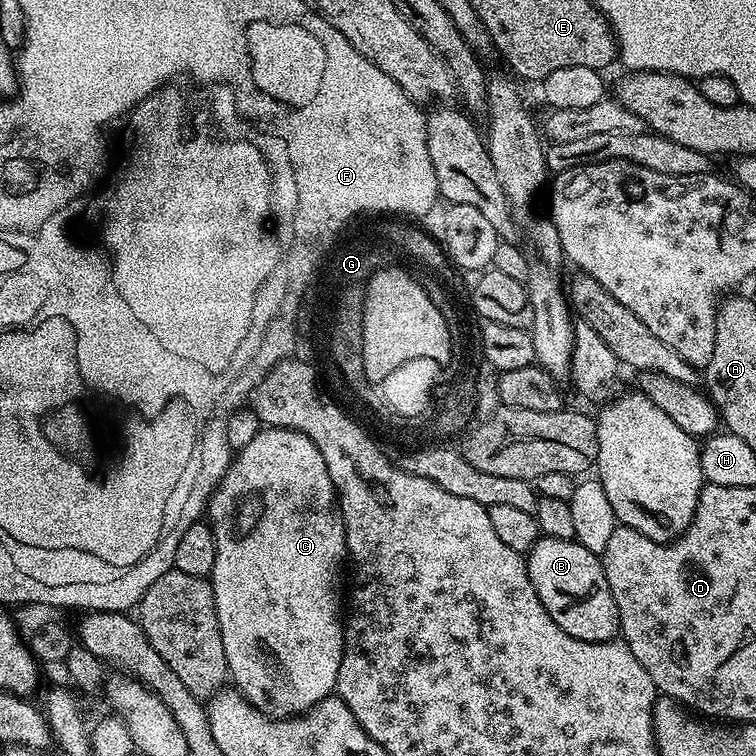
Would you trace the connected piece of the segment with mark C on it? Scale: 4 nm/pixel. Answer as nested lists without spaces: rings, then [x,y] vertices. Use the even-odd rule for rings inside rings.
[[[261,427],[258,434],[246,446],[242,446],[232,458],[232,465],[226,470],[222,482],[214,490],[206,509],[207,523],[212,526],[214,534],[214,570],[210,583],[214,590],[214,606],[218,614],[218,630],[222,638],[222,650],[226,650],[228,674],[235,691],[241,692],[248,701],[262,714],[270,718],[287,718],[299,716],[316,705],[319,700],[333,695],[336,691],[338,666],[344,657],[344,621],[342,608],[340,612],[340,575],[346,568],[348,543],[344,533],[344,521],[336,505],[336,491],[330,482],[330,470],[326,470],[326,462],[322,454],[318,454],[318,446],[306,438],[306,434],[296,432],[292,428]]]

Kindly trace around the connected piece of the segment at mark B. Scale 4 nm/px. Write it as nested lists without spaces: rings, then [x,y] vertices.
[[[541,536],[535,540],[532,549],[526,554],[530,582],[546,606],[550,618],[574,638],[582,642],[606,642],[617,639],[620,619],[610,594],[610,582],[606,582],[604,561],[599,555],[575,540]]]

